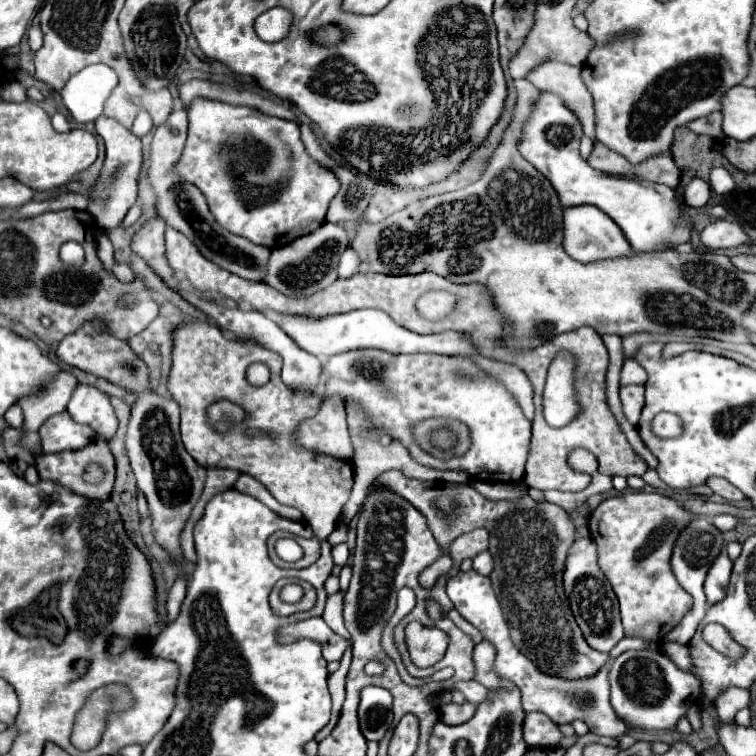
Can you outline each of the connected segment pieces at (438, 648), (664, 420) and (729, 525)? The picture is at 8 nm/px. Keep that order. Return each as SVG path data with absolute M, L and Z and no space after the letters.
M408 628L406 630L406 644L412 656L412 662L420 668L436 664L448 646L448 636L442 630L434 628Z
M660 412L654 420L652 420L652 432L658 438L676 438L682 432L682 420L676 414L670 412Z
M718 514L712 518L712 524L720 530L720 532L728 532L728 530L734 530L736 524L738 524L738 516L732 516L732 514Z

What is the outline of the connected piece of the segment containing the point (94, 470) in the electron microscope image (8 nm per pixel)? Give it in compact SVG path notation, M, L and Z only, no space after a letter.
M89 464L86 467L83 478L86 482L97 484L98 482L101 482L103 480L104 470L101 466L98 466L97 464Z

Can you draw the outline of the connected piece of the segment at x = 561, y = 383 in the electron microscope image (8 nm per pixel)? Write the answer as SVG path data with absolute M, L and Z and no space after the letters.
M566 352L558 354L548 369L548 382L543 395L543 414L547 423L555 428L565 426L568 420L572 420L580 412L580 406L574 400L572 370L572 356L568 356Z

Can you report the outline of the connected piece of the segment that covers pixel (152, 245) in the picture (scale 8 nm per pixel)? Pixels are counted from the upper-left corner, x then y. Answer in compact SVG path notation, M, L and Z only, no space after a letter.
M160 216L150 218L150 222L144 222L144 226L140 228L140 232L134 234L130 248L132 248L134 254L138 254L140 258L144 258L146 264L164 282L168 282L170 286L174 286L170 282L174 276L172 276L172 270L170 270L170 266L166 262L166 256L164 256L164 228L166 228L166 222Z

